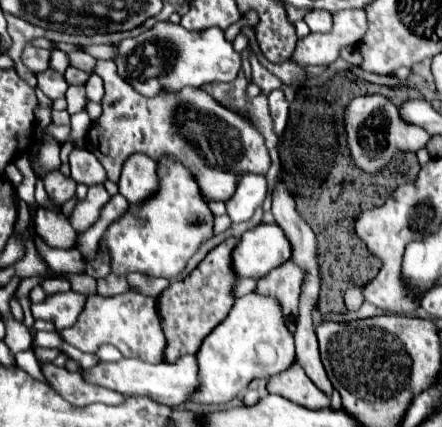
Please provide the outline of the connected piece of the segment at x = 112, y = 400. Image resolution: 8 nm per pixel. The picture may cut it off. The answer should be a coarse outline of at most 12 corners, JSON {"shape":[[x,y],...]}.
{"shape":[[43,368],[47,384],[73,406],[117,406],[119,392],[87,384],[65,368]]}

